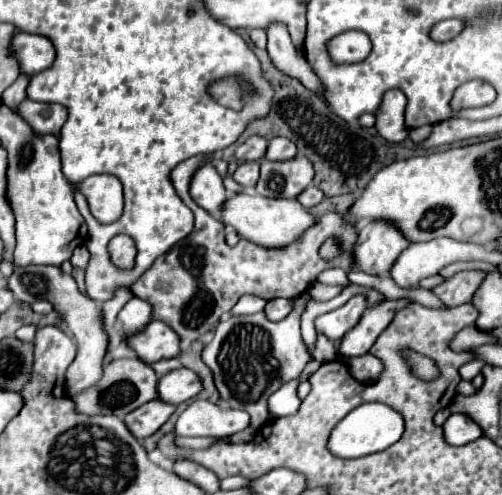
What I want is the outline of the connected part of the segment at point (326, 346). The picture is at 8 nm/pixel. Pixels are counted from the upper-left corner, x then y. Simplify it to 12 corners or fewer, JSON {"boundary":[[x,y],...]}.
{"boundary":[[317,332],[313,358],[320,363],[335,359],[332,342]]}

